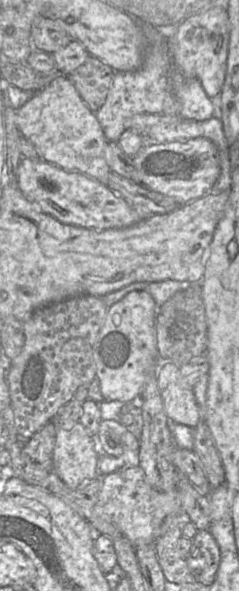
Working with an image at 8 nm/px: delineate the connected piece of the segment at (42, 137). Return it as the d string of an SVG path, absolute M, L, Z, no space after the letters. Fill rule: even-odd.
M60 74L47 86L32 94L31 98L16 110L16 125L21 135L35 147L39 159L64 170L78 171L106 185L112 172L105 159L107 139L94 112L84 103L68 75Z

